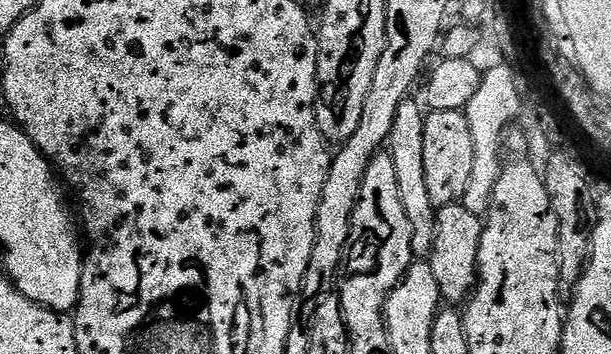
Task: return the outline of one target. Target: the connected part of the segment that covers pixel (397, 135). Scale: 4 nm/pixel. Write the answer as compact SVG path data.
M410 99L399 103L399 112L395 115L395 124L391 126L391 135L387 142L387 152L391 163L395 163L395 183L399 183L399 199L403 199L403 211L407 214L407 223L411 223L414 258L425 259L435 243L438 206L431 203L431 195L427 192L427 174L423 168L423 127L426 110L422 102L417 101Z

